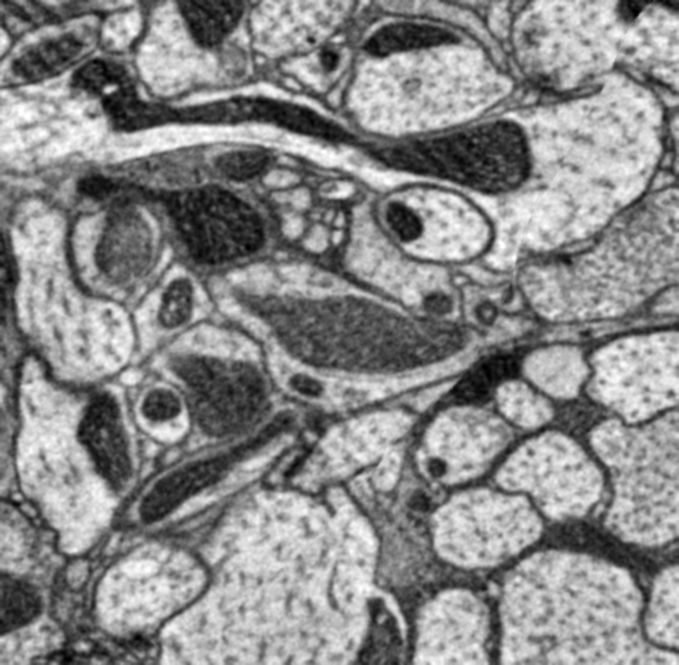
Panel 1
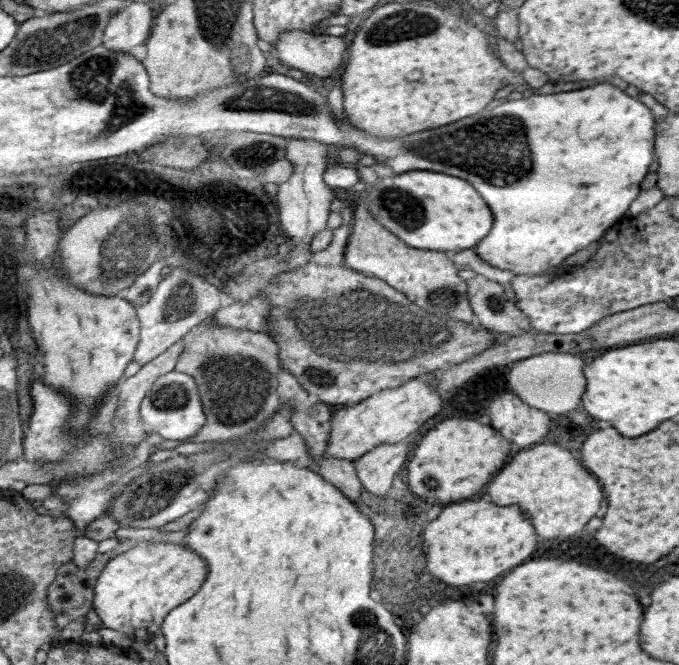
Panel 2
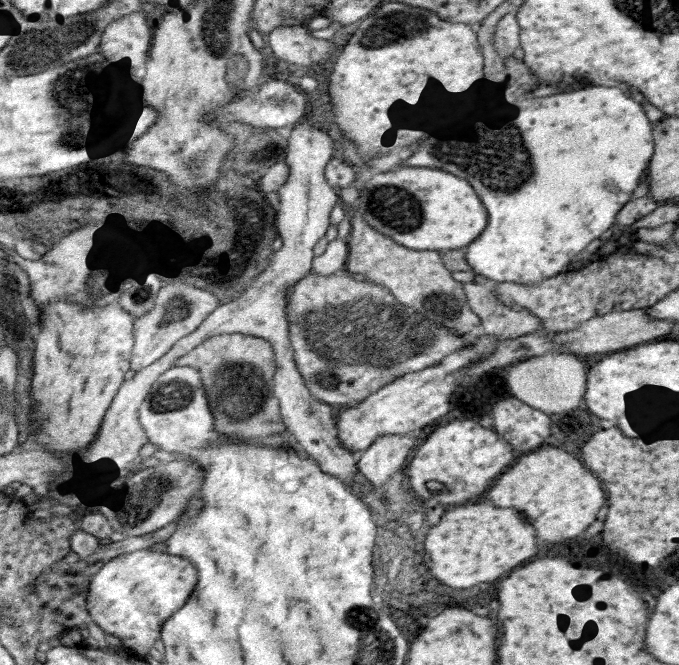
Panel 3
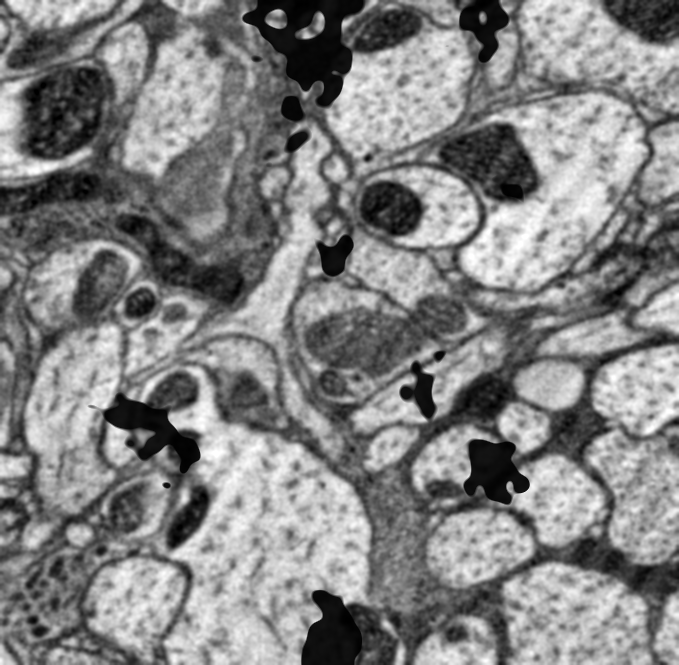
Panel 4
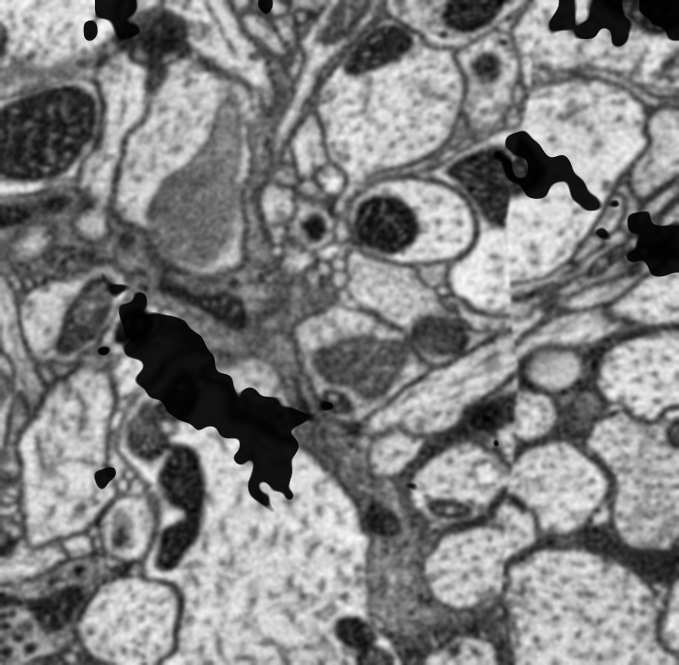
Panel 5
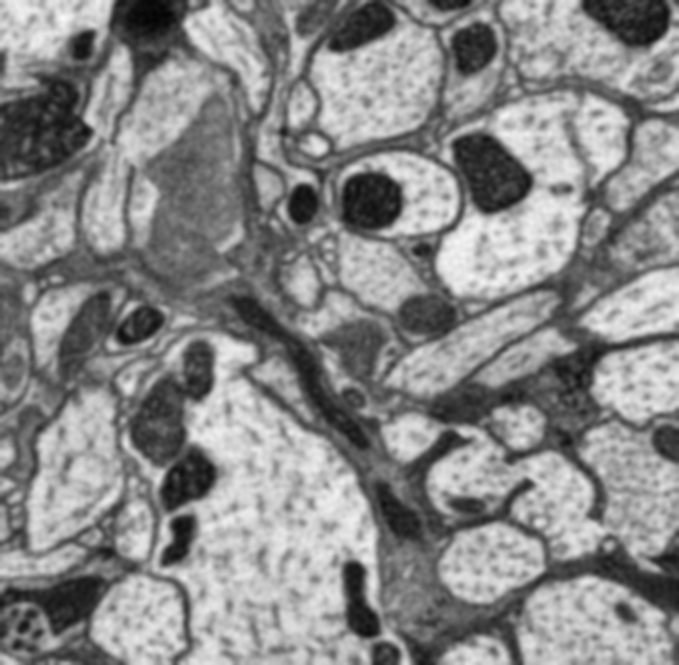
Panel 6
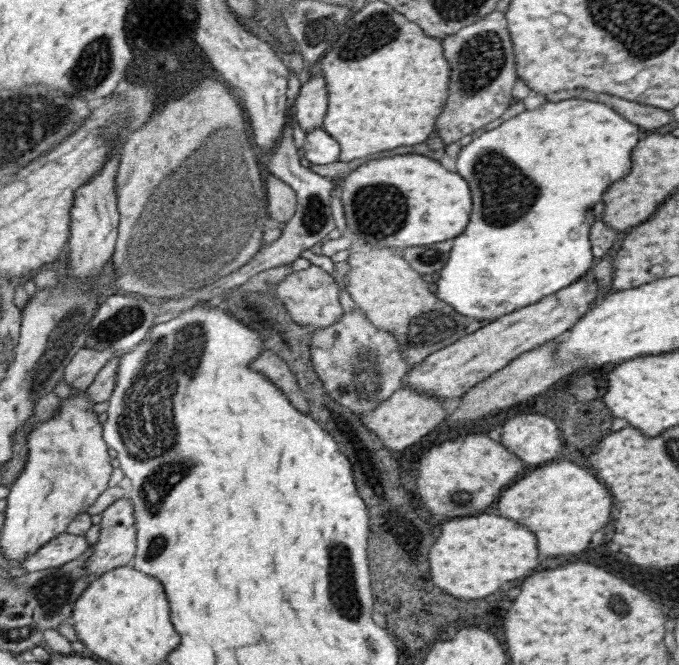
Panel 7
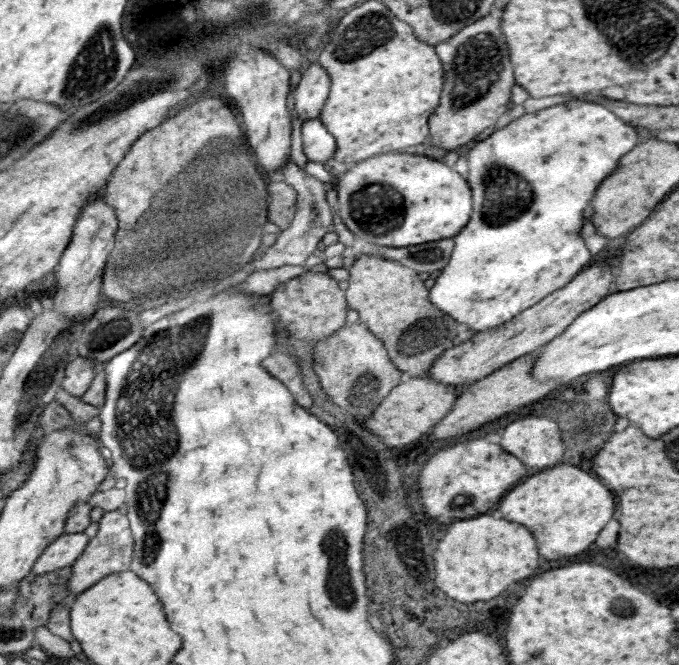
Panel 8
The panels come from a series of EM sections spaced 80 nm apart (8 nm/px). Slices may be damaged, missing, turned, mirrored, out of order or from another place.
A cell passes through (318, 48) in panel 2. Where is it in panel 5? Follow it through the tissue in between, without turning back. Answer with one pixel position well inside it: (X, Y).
(257, 25)

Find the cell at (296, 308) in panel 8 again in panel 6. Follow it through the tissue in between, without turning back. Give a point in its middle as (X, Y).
(301, 281)

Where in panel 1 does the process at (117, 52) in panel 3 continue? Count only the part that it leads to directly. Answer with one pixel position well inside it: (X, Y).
(123, 31)

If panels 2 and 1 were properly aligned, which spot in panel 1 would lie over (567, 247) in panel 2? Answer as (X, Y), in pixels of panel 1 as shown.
(574, 236)

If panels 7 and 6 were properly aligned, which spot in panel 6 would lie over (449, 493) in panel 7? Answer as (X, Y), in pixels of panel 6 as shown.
(461, 502)

